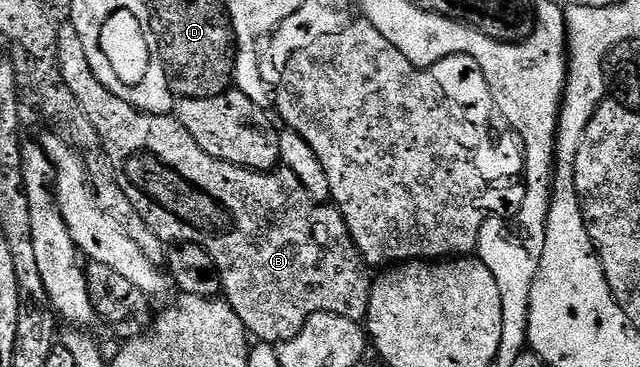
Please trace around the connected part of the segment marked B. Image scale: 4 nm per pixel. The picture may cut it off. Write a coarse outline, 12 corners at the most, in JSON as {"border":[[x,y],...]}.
{"border":[[70,21],[58,65],[120,195],[202,245],[253,340],[367,316],[342,213],[114,97]]}

